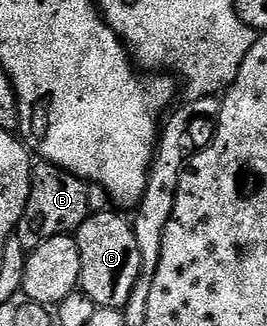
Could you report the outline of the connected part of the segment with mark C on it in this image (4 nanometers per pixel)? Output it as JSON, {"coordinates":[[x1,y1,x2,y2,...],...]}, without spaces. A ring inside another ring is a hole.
{"coordinates":[[95,212,92,213,87,219,85,219,78,228,80,235,87,234,87,246,85,242,85,282,88,282,88,286,85,286,85,292,93,299,102,299,101,296,104,294,105,297,111,298,116,294,119,300,126,299,127,295,131,293,131,285,139,279,139,273,141,272,141,252,137,248,137,236,135,235,134,225,130,221,127,222,119,214,111,214,112,212]]}

